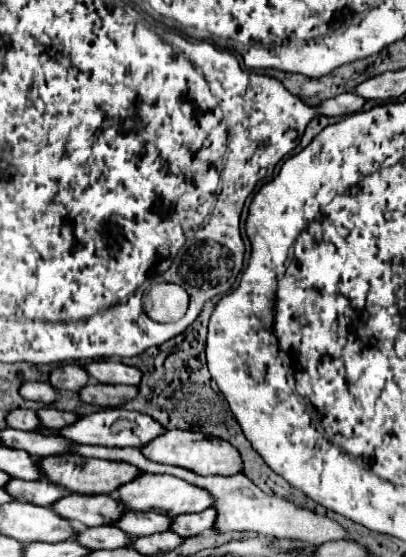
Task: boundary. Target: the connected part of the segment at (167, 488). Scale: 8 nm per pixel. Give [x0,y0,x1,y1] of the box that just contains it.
[117,474,215,516]

